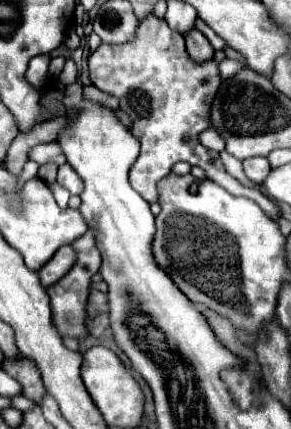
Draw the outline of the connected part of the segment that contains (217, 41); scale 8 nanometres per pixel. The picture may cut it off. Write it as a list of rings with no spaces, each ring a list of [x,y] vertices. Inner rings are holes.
[[[197,18],[197,24],[195,24],[195,26],[197,26],[197,30],[201,30],[201,32],[207,36],[207,40],[211,42],[211,46],[213,46],[215,50],[223,50],[223,48],[227,46],[227,42],[225,42],[221,36],[217,36],[200,18]]]

